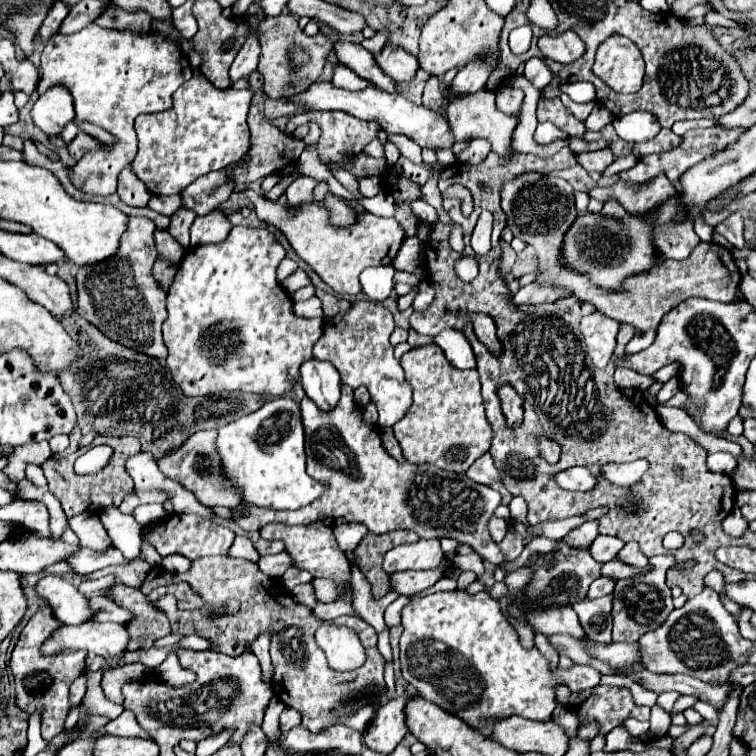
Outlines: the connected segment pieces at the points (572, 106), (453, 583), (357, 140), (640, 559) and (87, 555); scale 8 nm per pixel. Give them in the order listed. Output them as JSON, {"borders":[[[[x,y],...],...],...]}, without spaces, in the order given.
{"borders":[[[[561,94],[560,99],[562,104],[564,104],[578,120],[584,120],[584,118],[592,112],[592,108],[594,108],[594,102],[588,102],[588,104],[576,104],[576,102],[572,102],[572,100],[568,98],[567,94]]],[[[444,576],[432,587],[416,594],[415,596],[426,596],[428,594],[433,594],[439,591],[455,590],[456,588],[457,588],[457,581]]],[[[302,112],[294,114],[286,126],[286,132],[292,134],[294,128],[308,124],[308,122],[316,122],[320,126],[320,138],[316,144],[318,156],[322,160],[322,164],[330,164],[330,162],[340,162],[340,158],[344,158],[344,154],[356,154],[360,152],[368,142],[372,142],[374,138],[378,138],[378,134],[382,132],[382,126],[378,122],[368,122],[368,120],[360,120],[352,114],[346,112]]],[[[638,542],[626,544],[626,546],[618,552],[616,558],[622,560],[622,562],[626,562],[626,564],[632,564],[632,566],[646,566],[646,564],[648,564],[648,558],[642,554]]],[[[82,548],[78,554],[68,558],[68,564],[74,568],[78,574],[90,574],[94,570],[112,566],[112,564],[124,564],[126,558],[118,548],[112,548],[108,552],[96,552],[90,548]]]]}

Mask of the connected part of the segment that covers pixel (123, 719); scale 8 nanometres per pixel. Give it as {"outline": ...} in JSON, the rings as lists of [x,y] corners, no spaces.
{"outline":[[[124,710],[118,718],[114,718],[114,720],[110,720],[106,726],[104,726],[104,730],[108,730],[108,734],[116,734],[116,736],[146,736],[146,738],[150,738],[140,726],[138,726],[138,722],[136,722],[136,716],[132,714],[132,712],[128,712],[128,710]]]}

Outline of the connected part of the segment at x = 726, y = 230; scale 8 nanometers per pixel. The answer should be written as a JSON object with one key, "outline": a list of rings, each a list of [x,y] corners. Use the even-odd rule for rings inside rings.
{"outline":[[[732,212],[724,222],[720,222],[718,226],[714,226],[714,230],[718,234],[722,234],[734,248],[744,248],[746,242],[742,238],[742,214],[740,212]]]}

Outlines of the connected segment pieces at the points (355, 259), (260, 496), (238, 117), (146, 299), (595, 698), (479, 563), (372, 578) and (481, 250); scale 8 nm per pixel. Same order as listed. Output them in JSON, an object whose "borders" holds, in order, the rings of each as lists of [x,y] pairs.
{"borders":[[[[260,194],[260,198],[254,200],[254,210],[262,222],[278,228],[294,252],[338,294],[358,294],[362,290],[358,280],[360,272],[370,266],[392,264],[404,240],[404,230],[394,218],[378,218],[370,212],[358,214],[354,226],[336,228],[330,226],[328,212],[320,206],[300,206],[290,212],[286,206],[266,200]]],[[[276,398],[260,410],[222,426],[216,438],[216,452],[222,462],[222,478],[242,494],[244,504],[298,510],[326,492],[322,482],[306,474],[300,406],[292,398]]],[[[204,76],[184,82],[174,92],[172,110],[136,118],[138,154],[132,160],[132,172],[146,184],[150,194],[172,196],[180,194],[198,176],[238,162],[250,148],[246,124],[250,98],[250,88],[218,90]]],[[[130,216],[128,228],[120,238],[118,252],[98,264],[88,264],[78,270],[78,308],[76,312],[92,322],[108,338],[140,350],[154,358],[166,358],[162,342],[162,322],[166,320],[166,292],[152,278],[152,264],[156,262],[154,222],[148,218]]],[[[598,684],[592,690],[592,694],[578,704],[576,716],[578,716],[580,728],[584,726],[584,718],[594,718],[600,730],[598,734],[606,736],[614,726],[618,726],[628,716],[636,720],[648,720],[650,708],[638,706],[628,688]]],[[[472,552],[467,555],[456,555],[453,559],[454,565],[461,571],[473,571],[478,577],[480,577],[484,571],[484,560],[476,552]]],[[[394,530],[386,534],[366,534],[364,540],[354,550],[354,564],[366,574],[366,580],[372,586],[372,596],[382,598],[388,592],[388,574],[382,570],[384,554],[406,542],[416,542],[418,534],[414,530]]],[[[482,212],[470,238],[470,244],[476,254],[486,254],[490,250],[490,234],[492,234],[492,214]]]]}

